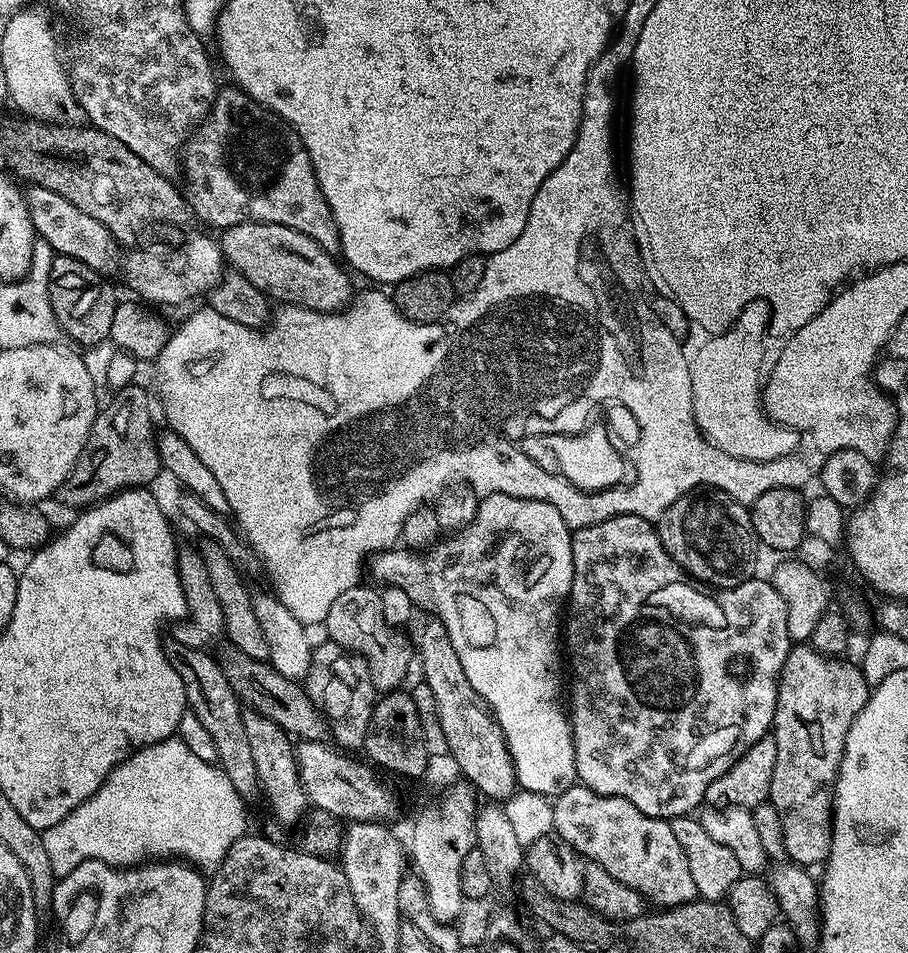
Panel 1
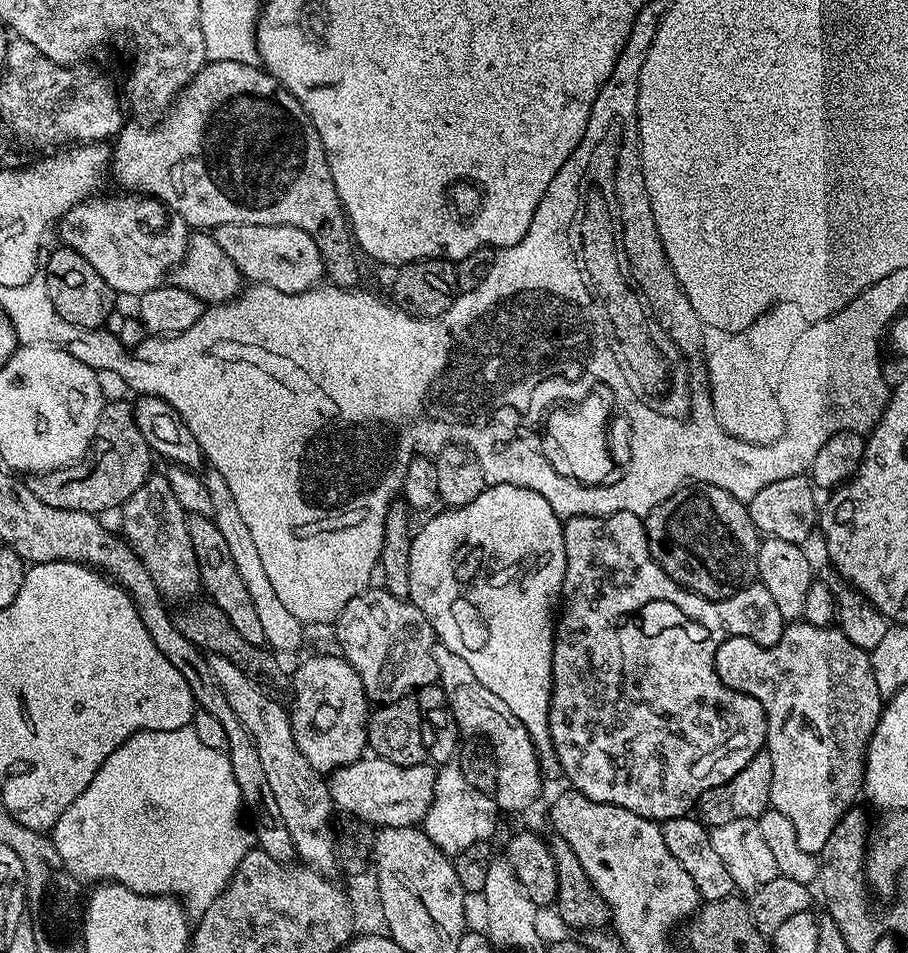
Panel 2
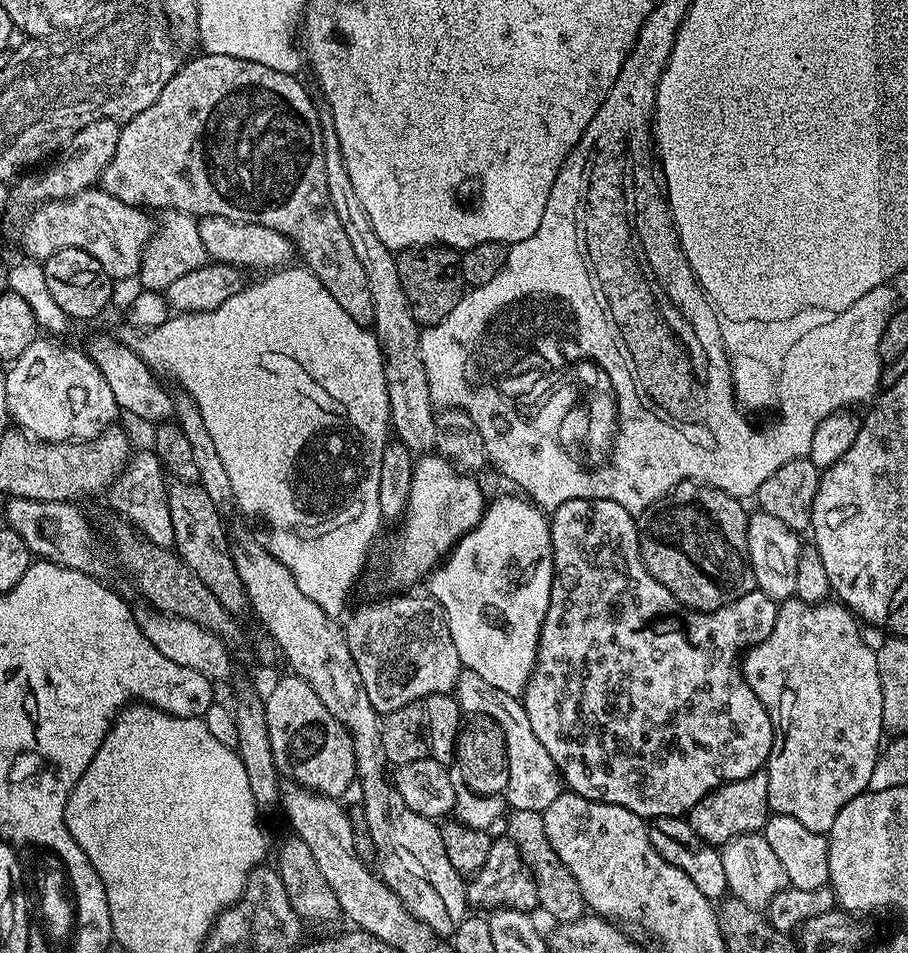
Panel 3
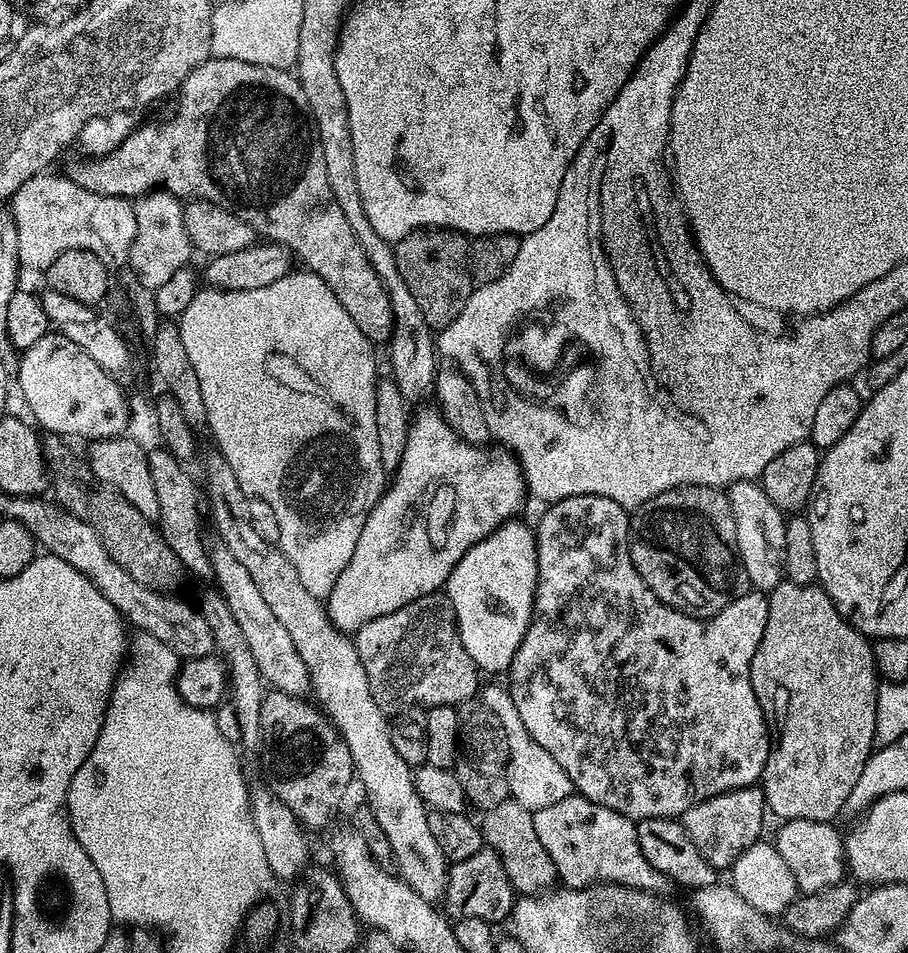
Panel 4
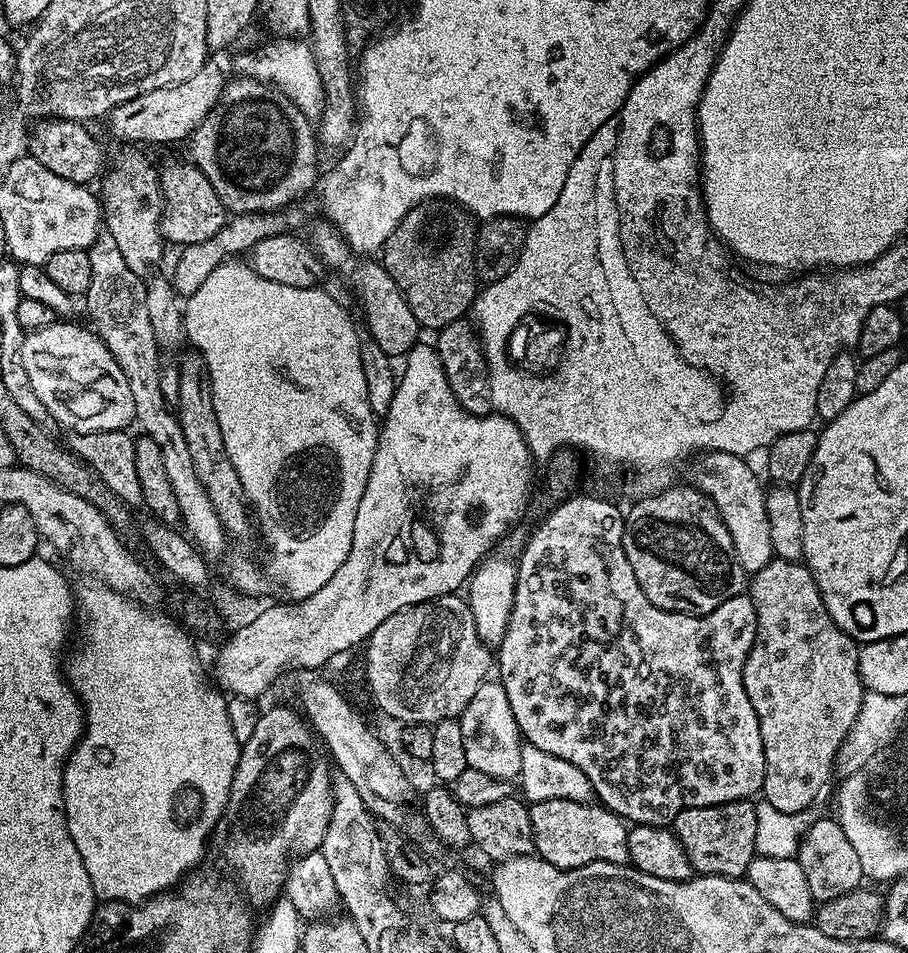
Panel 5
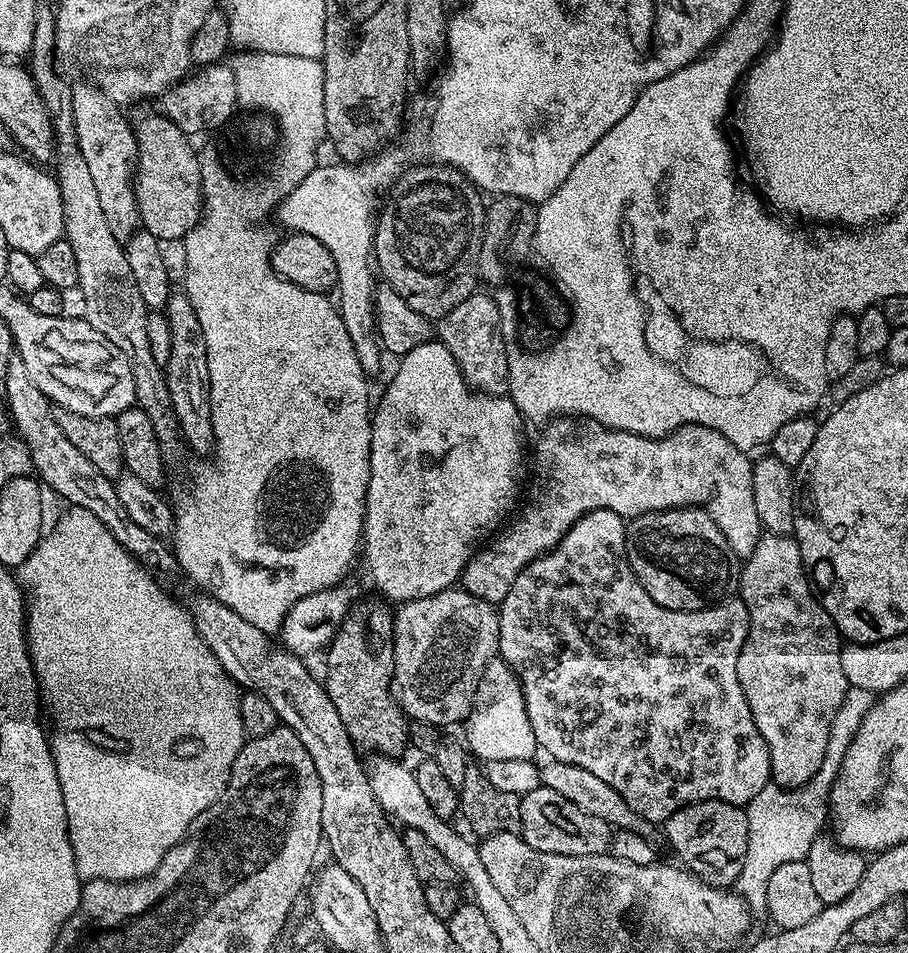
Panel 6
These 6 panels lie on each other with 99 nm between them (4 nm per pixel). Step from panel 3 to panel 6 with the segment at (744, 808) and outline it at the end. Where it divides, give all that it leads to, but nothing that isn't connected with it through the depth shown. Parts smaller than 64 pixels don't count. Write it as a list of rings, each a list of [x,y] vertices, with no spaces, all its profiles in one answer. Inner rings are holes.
[[[703,800],[687,804],[674,814],[670,814],[670,818],[662,825],[662,831],[668,839],[669,846],[676,851],[677,858],[675,859],[699,880],[704,880],[716,888],[728,888],[735,885],[738,874],[742,874],[742,866],[746,862],[750,842],[750,826],[748,825],[748,813],[741,805],[721,800]]]

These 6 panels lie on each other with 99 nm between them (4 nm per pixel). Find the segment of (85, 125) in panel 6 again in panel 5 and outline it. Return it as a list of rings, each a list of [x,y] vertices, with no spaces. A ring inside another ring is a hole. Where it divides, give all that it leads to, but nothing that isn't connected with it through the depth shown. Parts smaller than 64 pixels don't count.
[[[124,146],[116,157],[111,157],[103,173],[104,185],[98,188],[102,208],[106,213],[106,230],[114,238],[118,251],[134,274],[141,278],[153,271],[152,267],[164,256],[166,241],[160,233],[160,216],[164,212],[164,199],[160,189],[157,165],[151,164],[136,146]]]

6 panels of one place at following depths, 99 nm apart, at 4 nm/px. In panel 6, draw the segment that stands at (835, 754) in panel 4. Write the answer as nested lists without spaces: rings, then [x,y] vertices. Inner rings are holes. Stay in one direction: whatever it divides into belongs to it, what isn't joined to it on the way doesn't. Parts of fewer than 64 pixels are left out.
[[[771,534],[761,535],[758,546],[754,546],[754,554],[750,554],[748,560],[743,561],[740,569],[740,587],[738,589],[738,599],[744,603],[748,611],[748,637],[742,646],[742,654],[738,654],[738,682],[742,682],[742,694],[746,694],[746,702],[754,714],[754,722],[762,734],[762,738],[768,747],[770,754],[770,766],[772,767],[772,780],[786,789],[800,788],[803,784],[808,784],[814,774],[822,766],[826,758],[828,749],[828,739],[830,738],[830,726],[834,722],[834,716],[842,706],[848,694],[849,685],[842,670],[842,637],[836,624],[830,618],[830,614],[824,609],[823,603],[812,593],[812,588],[808,585],[809,569],[804,563],[804,555],[800,552],[800,545],[791,535],[773,536]]]

